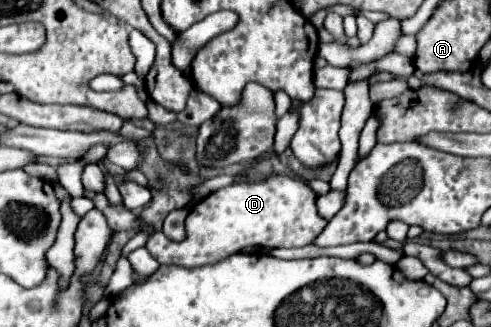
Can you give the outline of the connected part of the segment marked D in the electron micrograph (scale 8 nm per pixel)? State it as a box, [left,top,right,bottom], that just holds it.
[146,176,326,268]

